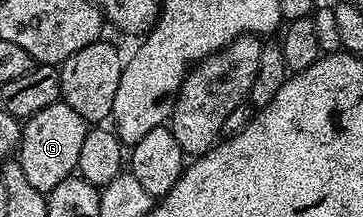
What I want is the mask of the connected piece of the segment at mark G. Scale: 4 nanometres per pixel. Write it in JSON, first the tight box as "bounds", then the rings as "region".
{"bounds":[16,100,88,194],"region":[[[61,100],[48,104],[48,108],[40,108],[32,117],[25,119],[22,127],[22,143],[16,151],[16,161],[24,168],[26,179],[42,194],[49,194],[60,180],[71,177],[78,169],[80,148],[84,144],[84,136],[88,129],[87,122],[82,119],[67,102]]]}

